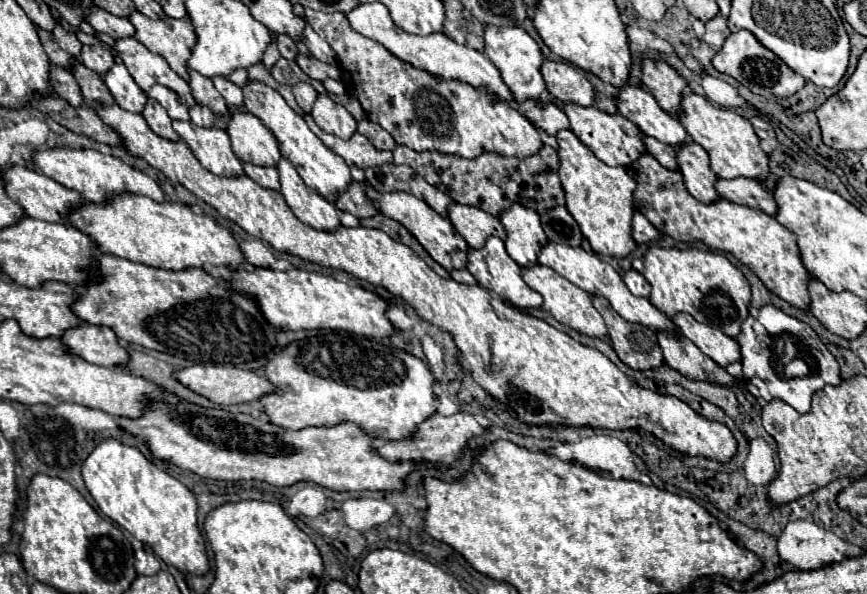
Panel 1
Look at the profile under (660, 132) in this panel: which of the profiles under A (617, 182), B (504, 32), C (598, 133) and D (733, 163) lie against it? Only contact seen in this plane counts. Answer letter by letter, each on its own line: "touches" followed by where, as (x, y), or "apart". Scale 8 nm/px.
A: apart
B: apart
C: touches (630, 121)
D: touches (682, 126)

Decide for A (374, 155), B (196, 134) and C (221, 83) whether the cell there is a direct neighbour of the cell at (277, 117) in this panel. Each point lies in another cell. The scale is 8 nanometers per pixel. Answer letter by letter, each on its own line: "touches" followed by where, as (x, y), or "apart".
A: touches (308, 125)
B: apart
C: touches (242, 97)

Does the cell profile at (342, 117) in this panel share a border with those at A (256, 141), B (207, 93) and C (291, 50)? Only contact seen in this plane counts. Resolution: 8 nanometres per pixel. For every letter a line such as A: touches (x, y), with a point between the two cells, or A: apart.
A: apart
B: apart
C: apart

